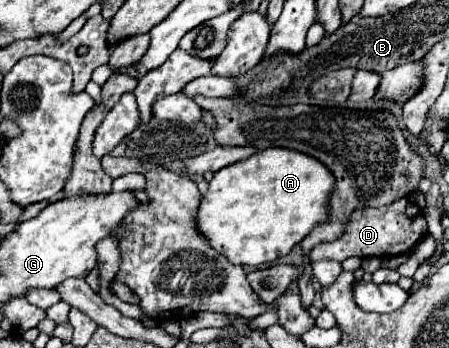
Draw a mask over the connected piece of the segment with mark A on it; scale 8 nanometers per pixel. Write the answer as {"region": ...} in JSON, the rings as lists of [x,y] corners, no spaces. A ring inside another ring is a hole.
{"region":[[[268,148],[268,150],[260,150],[258,154],[250,156],[250,160],[242,160],[238,164],[232,164],[232,166],[226,166],[222,170],[218,170],[214,174],[214,178],[210,180],[208,184],[208,192],[200,198],[200,206],[198,206],[198,212],[196,212],[196,230],[210,242],[210,246],[222,256],[228,258],[228,262],[232,264],[240,264],[240,266],[258,266],[258,264],[264,264],[264,262],[272,262],[280,256],[286,256],[294,244],[300,244],[304,236],[308,236],[308,232],[326,220],[328,216],[328,198],[330,198],[330,190],[334,188],[334,178],[326,172],[324,164],[318,164],[318,160],[314,160],[312,156],[302,156],[302,152],[290,152],[288,148]]]}

